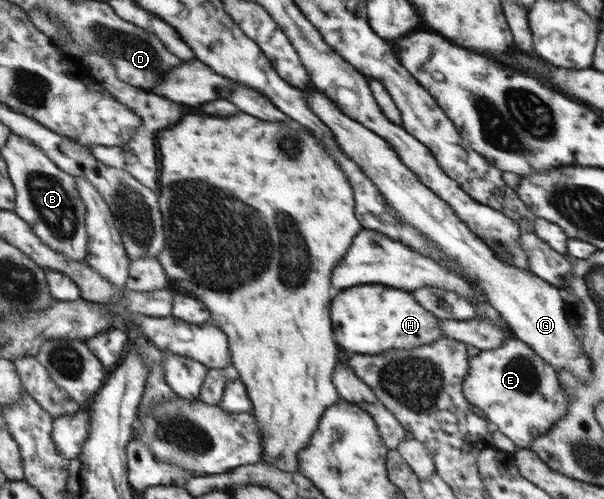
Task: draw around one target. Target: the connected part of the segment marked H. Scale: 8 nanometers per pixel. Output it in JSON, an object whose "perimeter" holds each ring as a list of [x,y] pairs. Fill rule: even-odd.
{"perimeter":[[[358,285],[354,289],[346,289],[334,299],[334,327],[338,329],[337,342],[346,347],[348,351],[360,355],[380,355],[394,349],[422,349],[429,346],[432,341],[442,338],[439,328],[440,319],[416,300],[412,293],[404,293],[400,289],[390,289],[386,285]]]}

